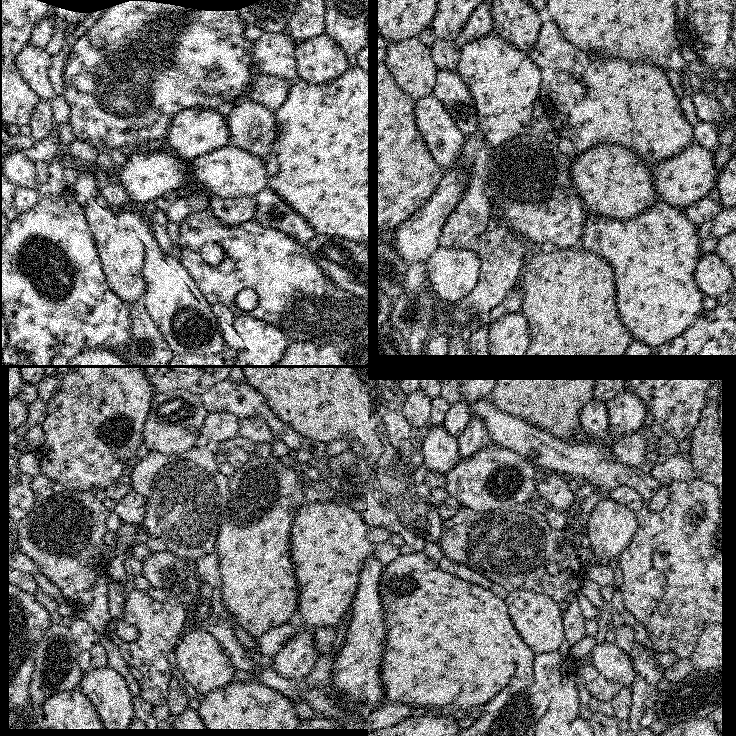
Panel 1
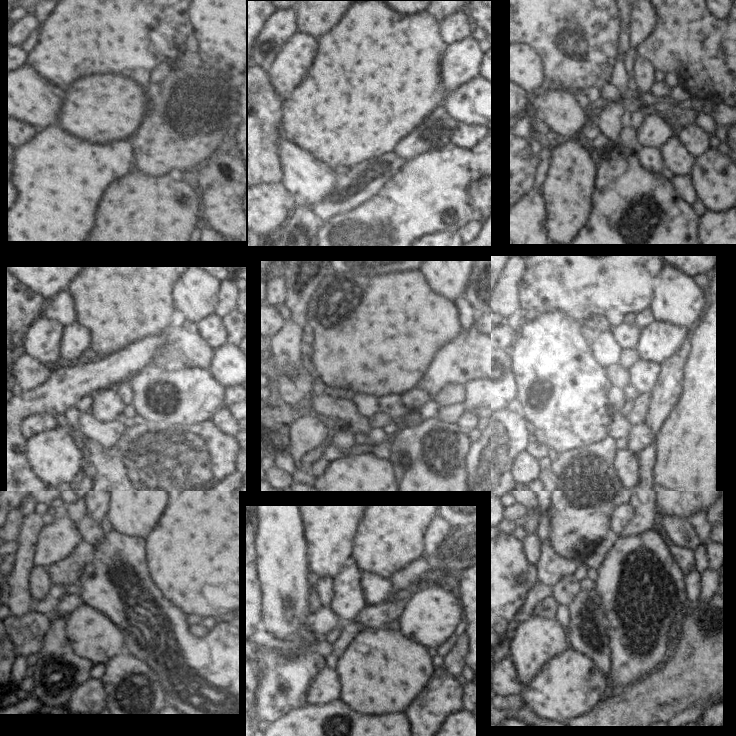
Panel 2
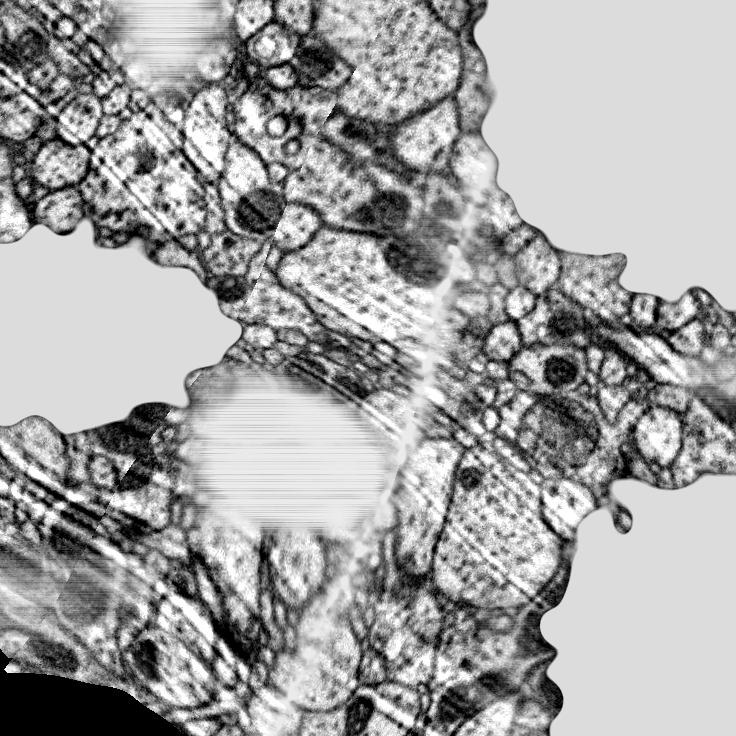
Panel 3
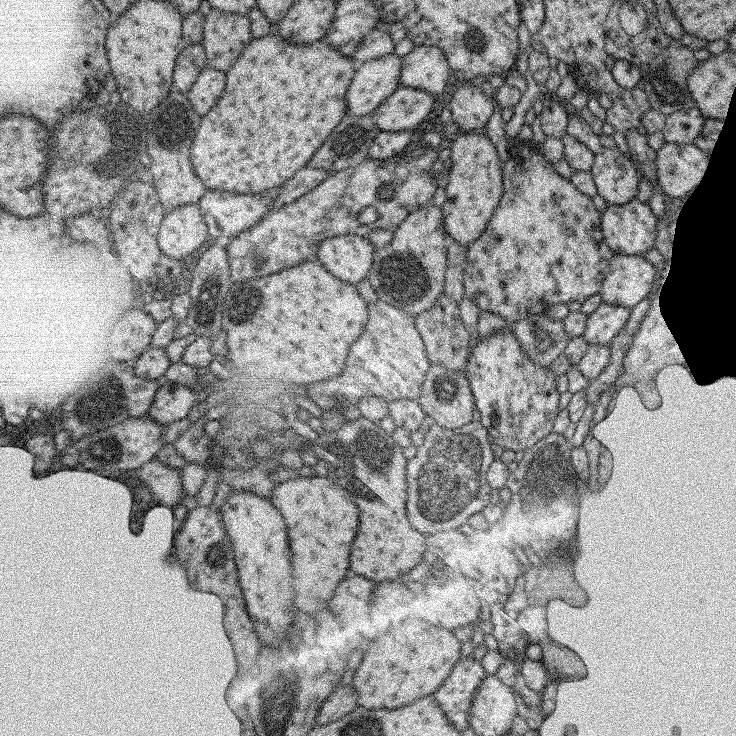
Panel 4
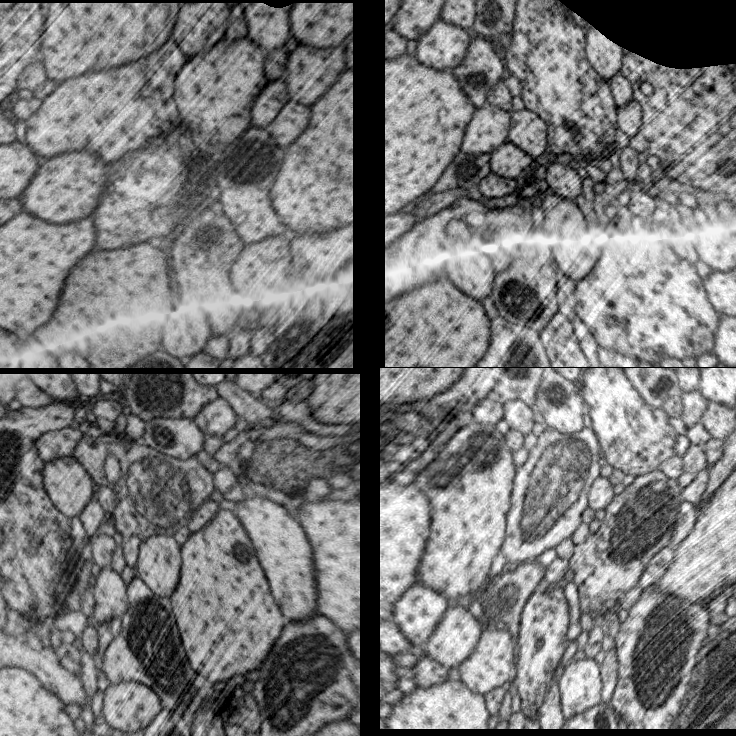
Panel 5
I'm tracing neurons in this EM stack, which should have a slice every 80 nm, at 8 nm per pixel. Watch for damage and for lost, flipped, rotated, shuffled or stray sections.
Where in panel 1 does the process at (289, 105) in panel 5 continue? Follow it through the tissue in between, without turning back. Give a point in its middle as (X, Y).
(445, 141)

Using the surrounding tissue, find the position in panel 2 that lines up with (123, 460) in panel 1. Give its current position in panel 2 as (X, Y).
(535, 419)

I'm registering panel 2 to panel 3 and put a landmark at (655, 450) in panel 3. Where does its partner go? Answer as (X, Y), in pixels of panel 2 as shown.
(59, 475)

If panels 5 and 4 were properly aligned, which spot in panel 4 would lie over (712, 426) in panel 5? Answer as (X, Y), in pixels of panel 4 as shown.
(589, 370)

